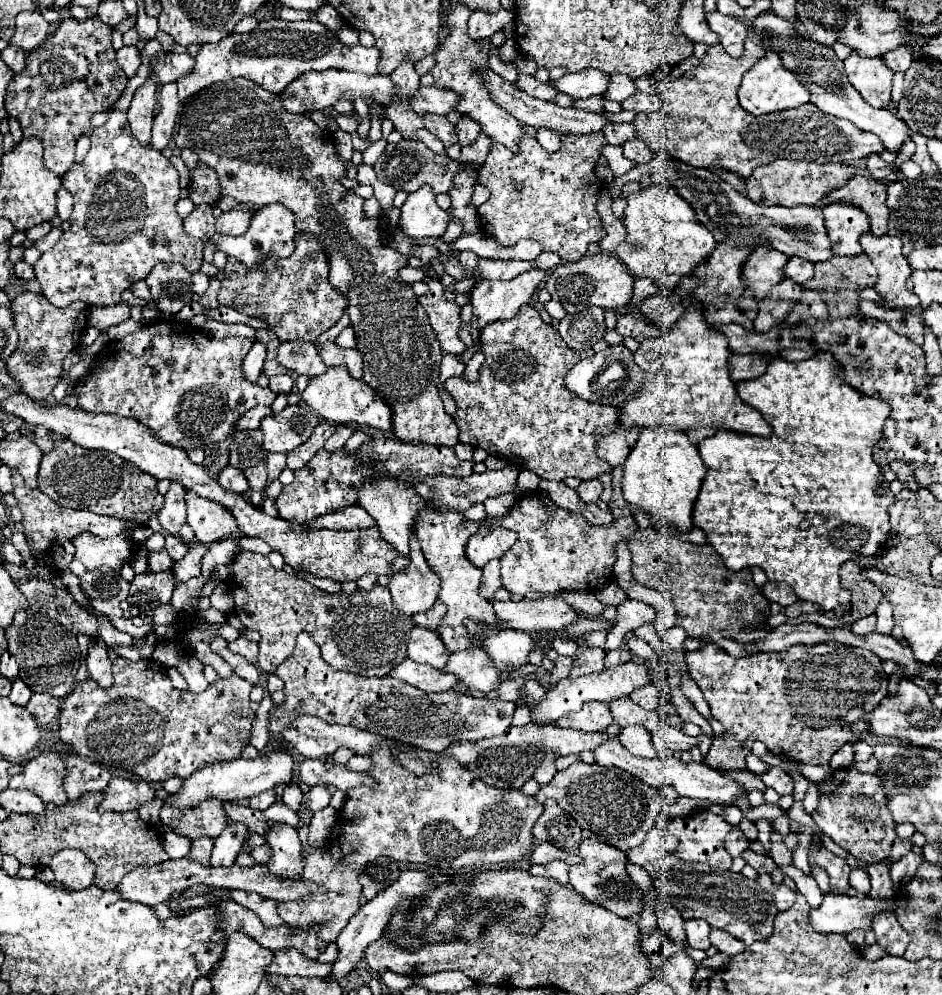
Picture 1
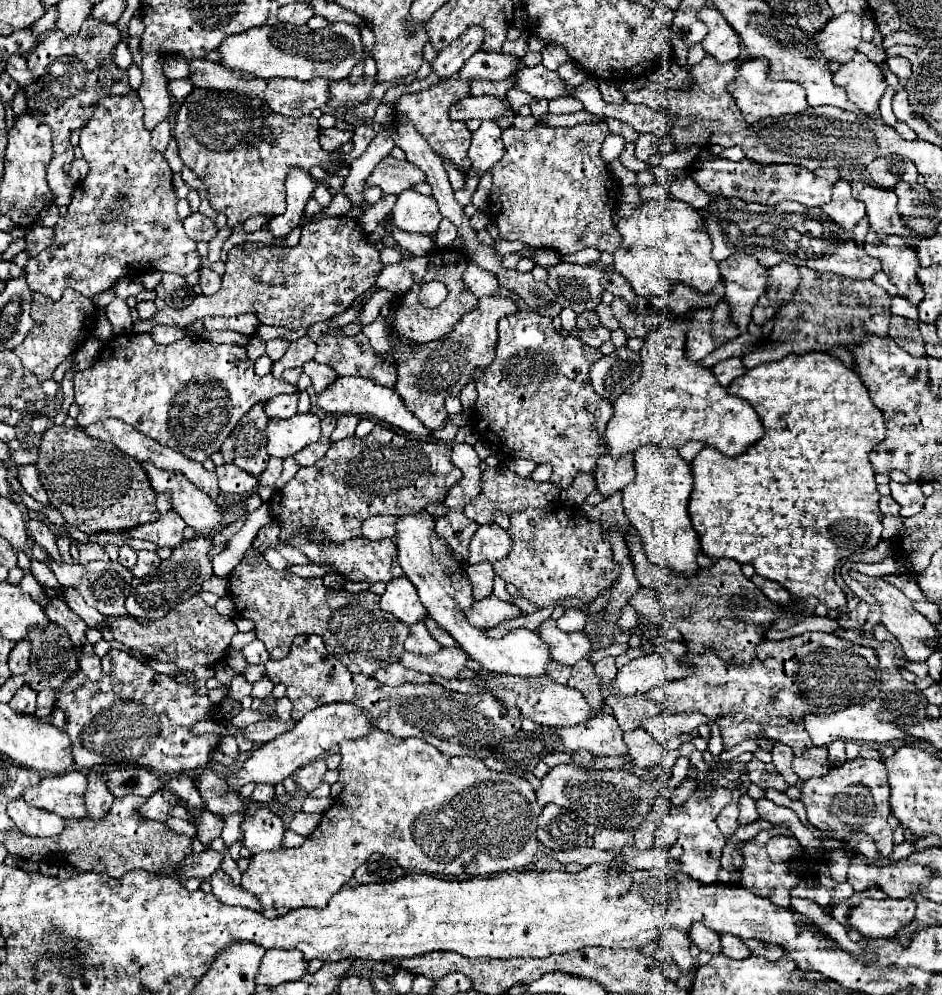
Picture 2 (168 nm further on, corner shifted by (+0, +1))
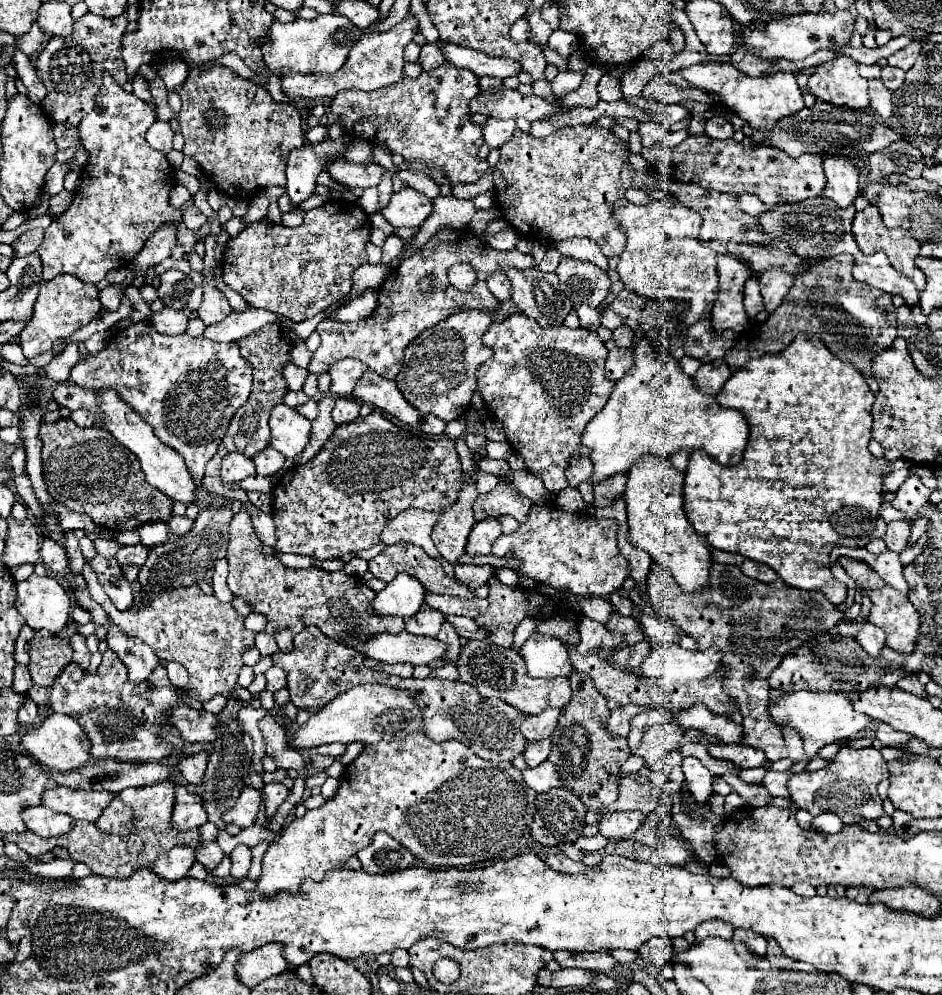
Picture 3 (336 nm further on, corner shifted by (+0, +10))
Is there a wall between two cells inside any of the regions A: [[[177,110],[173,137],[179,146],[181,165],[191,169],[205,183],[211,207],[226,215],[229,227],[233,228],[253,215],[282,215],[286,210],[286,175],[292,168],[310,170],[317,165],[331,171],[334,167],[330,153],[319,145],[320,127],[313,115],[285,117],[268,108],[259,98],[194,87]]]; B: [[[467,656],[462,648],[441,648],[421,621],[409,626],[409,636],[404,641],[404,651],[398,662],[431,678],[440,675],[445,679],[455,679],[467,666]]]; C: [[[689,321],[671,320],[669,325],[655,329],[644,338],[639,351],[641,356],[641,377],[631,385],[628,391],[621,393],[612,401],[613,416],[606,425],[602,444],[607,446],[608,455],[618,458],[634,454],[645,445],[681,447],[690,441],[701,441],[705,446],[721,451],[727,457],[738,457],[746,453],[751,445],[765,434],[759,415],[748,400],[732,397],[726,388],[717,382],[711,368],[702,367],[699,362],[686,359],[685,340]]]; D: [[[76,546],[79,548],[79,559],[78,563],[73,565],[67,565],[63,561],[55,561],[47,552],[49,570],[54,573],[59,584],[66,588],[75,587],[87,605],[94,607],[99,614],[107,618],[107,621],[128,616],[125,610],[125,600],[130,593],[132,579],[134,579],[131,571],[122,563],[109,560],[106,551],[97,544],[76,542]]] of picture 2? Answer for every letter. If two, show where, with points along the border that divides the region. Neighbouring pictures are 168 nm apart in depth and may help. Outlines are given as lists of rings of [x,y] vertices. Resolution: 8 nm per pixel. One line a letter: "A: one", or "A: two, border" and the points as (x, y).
A: one
B: two, border (440, 647), (436, 652), (425, 655), (404, 650)
C: one
D: two, border (108, 559), (90, 560), (84, 564), (78, 563)

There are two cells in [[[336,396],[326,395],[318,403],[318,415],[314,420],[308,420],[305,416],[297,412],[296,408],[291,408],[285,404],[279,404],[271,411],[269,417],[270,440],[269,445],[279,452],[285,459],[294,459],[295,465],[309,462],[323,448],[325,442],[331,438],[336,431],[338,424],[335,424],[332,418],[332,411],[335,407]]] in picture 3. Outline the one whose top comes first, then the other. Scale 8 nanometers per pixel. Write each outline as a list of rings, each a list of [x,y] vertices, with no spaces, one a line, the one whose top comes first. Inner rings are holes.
[[[326,395],[318,403],[318,415],[312,421],[311,437],[307,447],[295,456],[295,465],[309,462],[323,448],[325,442],[331,438],[336,431],[338,424],[335,424],[332,418],[332,411],[335,407],[336,396]]]
[[[279,404],[269,417],[269,445],[285,459],[294,459],[307,447],[311,437],[312,420],[285,404]]]

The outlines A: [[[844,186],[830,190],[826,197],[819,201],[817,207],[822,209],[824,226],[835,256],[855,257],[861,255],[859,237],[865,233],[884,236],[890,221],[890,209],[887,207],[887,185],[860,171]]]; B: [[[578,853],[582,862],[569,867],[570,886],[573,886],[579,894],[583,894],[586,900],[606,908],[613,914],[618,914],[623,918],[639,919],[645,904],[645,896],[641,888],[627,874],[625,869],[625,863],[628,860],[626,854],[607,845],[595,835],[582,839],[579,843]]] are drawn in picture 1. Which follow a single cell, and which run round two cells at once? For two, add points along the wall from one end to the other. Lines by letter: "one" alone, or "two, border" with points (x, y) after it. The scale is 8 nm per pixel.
A: two, border (822, 209), (832, 202), (846, 202), (856, 206), (868, 218), (870, 232)
B: one

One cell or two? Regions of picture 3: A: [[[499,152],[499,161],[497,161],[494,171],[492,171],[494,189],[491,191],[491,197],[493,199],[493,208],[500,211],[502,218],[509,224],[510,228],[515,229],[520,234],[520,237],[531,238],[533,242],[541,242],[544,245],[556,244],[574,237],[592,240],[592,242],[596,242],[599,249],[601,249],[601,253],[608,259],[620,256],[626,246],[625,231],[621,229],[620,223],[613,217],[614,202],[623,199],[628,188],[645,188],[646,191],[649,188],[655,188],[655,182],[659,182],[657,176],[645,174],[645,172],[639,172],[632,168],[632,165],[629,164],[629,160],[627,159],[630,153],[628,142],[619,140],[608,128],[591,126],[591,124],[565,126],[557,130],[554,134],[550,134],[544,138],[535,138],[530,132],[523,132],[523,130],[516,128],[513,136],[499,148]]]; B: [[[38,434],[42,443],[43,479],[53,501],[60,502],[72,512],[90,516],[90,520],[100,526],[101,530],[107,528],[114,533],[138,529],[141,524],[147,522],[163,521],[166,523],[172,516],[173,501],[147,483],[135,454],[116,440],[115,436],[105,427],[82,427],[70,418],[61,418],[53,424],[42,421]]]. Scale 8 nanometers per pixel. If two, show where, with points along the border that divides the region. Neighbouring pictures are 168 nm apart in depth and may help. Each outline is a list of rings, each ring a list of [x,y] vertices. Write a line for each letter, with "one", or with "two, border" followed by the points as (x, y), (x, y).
A: one
B: one

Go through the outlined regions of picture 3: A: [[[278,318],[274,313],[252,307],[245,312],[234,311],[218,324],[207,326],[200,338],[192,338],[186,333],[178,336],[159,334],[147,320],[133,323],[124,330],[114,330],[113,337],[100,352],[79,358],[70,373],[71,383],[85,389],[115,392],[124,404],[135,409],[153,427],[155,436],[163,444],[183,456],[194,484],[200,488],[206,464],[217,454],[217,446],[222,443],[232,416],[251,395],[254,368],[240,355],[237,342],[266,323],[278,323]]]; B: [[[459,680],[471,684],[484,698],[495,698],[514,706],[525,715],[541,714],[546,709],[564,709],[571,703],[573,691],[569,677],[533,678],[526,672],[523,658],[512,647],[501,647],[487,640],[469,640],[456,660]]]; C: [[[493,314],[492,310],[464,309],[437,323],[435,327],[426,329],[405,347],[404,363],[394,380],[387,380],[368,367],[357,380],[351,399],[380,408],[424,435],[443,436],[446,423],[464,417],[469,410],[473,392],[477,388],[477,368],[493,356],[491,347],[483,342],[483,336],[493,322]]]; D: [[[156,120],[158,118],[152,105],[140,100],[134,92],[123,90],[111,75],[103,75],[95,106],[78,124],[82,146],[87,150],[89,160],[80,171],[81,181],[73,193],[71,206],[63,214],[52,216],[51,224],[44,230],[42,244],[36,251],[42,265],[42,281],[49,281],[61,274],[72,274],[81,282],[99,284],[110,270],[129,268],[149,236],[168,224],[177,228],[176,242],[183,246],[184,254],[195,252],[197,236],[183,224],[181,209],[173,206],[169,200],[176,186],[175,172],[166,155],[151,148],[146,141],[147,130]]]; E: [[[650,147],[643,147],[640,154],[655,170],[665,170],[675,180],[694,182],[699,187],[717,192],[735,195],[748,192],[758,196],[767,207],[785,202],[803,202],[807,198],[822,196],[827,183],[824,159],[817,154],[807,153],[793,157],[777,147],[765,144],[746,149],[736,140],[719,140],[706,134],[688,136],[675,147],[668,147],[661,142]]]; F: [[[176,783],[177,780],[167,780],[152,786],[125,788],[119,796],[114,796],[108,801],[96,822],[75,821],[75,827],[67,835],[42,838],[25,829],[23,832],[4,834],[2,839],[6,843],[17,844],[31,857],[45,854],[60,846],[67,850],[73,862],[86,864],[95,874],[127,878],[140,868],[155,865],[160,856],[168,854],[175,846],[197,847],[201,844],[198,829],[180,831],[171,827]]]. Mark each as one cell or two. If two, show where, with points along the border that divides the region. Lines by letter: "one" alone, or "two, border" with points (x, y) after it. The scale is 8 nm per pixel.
A: two, border (203, 337), (215, 341), (234, 341), (236, 343)
B: one
C: two, border (394, 380), (400, 393), (414, 407), (423, 412), (432, 413), (446, 422)
D: one
E: one
F: two, border (119, 796), (131, 810), (131, 830), (125, 834), (117, 834), (104, 831), (93, 823)

